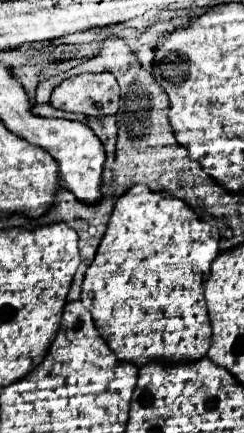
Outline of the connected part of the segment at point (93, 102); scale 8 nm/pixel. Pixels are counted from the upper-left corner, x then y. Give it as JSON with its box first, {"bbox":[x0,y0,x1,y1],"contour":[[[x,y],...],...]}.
{"bbox":[51,74,119,116],"contour":[[[77,74],[55,86],[51,106],[87,116],[109,116],[119,110],[119,86],[113,74]]]}

